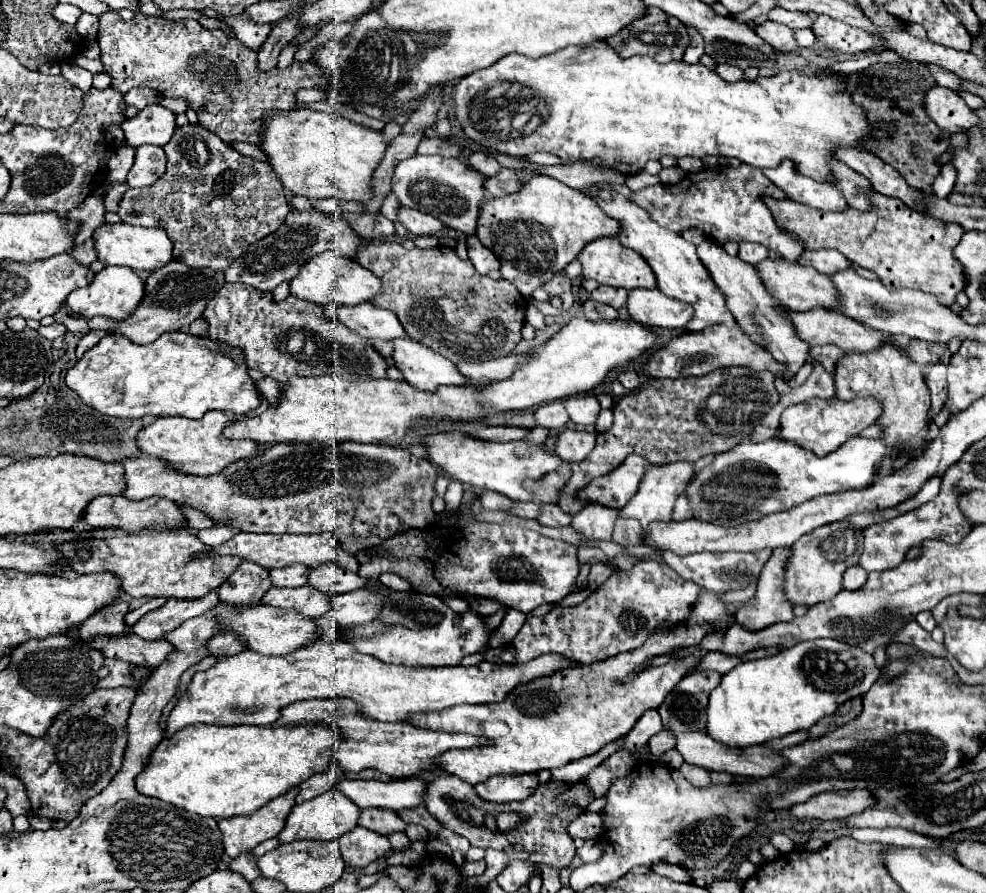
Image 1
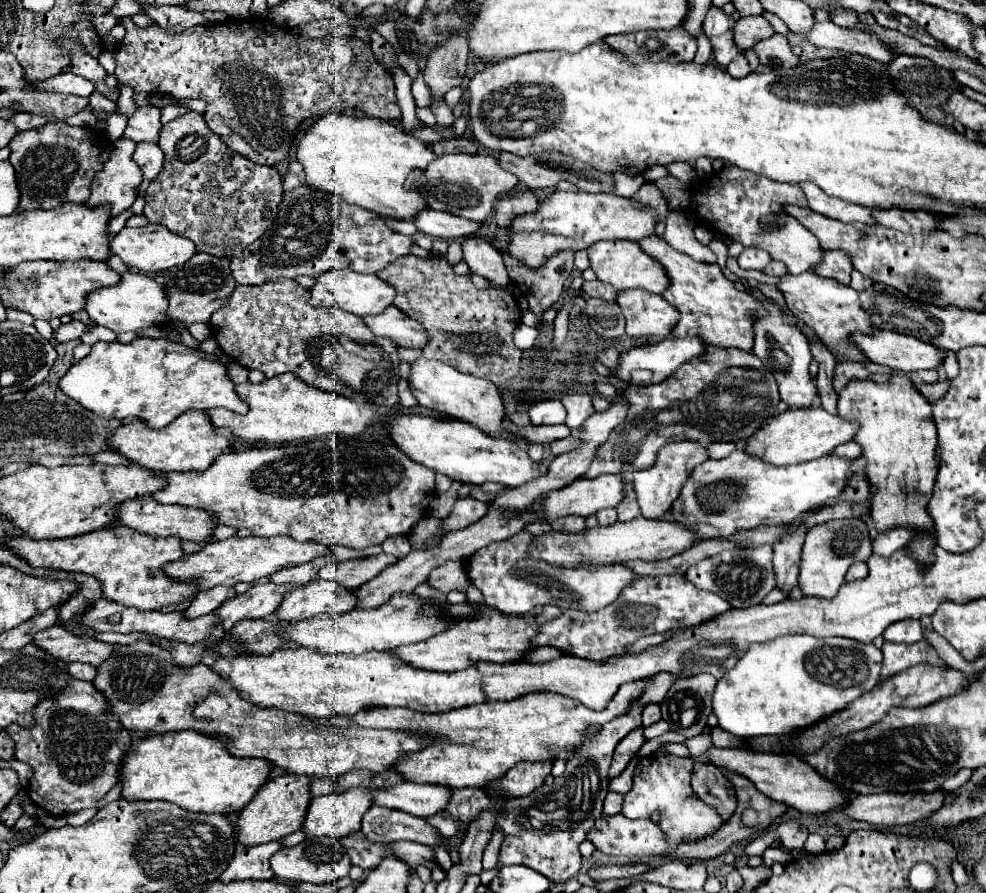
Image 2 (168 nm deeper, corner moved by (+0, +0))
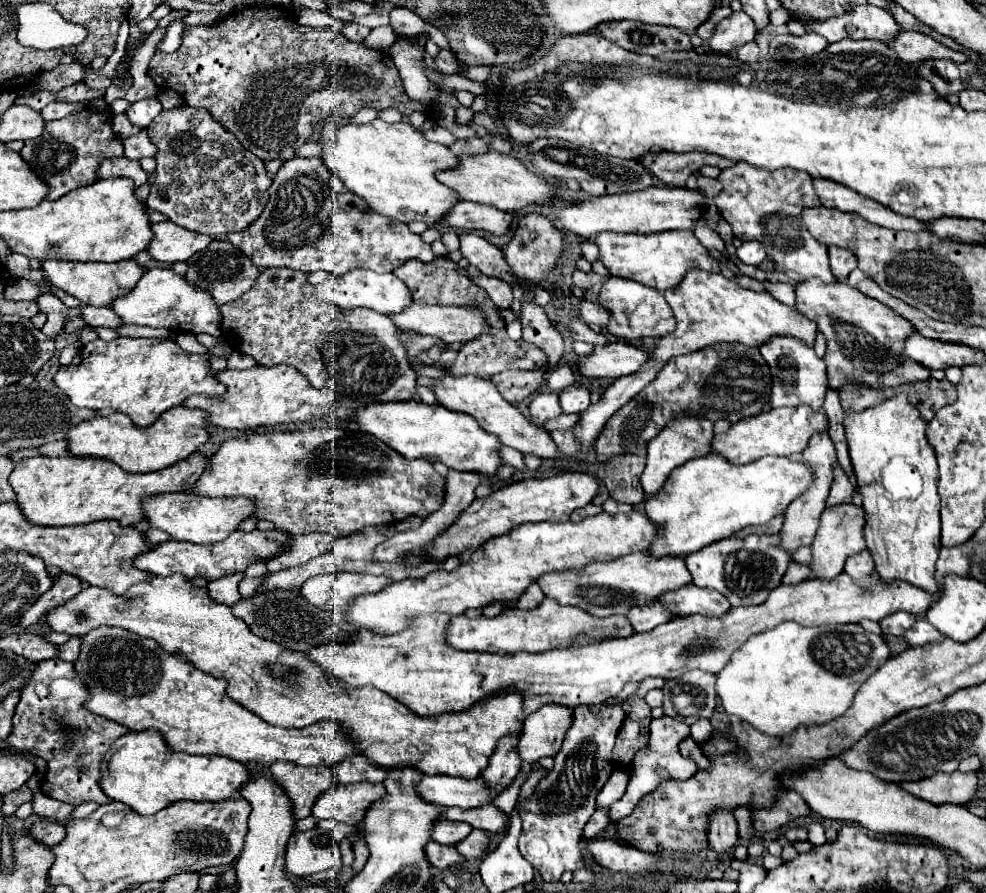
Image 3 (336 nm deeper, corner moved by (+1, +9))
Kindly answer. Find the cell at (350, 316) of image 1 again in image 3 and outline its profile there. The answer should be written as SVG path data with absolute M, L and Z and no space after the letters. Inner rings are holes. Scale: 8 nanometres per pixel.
M412 303L400 313L392 313L390 319L398 329L430 335L446 343L464 343L488 331L480 311L460 307L428 307Z

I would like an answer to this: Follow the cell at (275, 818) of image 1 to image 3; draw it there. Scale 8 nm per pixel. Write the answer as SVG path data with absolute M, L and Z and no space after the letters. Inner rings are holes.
M278 761L278 763L272 763L270 771L274 781L288 795L292 803L292 815L296 821L308 817L316 797L336 783L330 767L316 769L316 767L300 767L300 765Z

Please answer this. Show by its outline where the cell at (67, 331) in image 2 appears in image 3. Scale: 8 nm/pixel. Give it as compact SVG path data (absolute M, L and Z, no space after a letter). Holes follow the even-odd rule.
M82 305L80 307L80 317L84 319L86 325L90 327L118 327L122 321L120 317L116 317L116 313L112 313L112 309L108 307L92 307L92 305Z

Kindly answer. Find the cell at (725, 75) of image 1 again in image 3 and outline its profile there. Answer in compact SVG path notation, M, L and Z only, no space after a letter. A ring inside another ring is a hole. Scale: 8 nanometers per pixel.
M754 41L746 43L744 47L740 47L736 51L736 59L742 63L756 63L758 61L758 45Z

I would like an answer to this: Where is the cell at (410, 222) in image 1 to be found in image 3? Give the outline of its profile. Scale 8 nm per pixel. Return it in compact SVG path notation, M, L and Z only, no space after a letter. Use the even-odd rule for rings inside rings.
M458 201L440 223L456 229L456 231L474 231L484 229L494 235L504 235L514 221L514 213L506 213L500 209L492 209L488 205L476 205L470 201Z

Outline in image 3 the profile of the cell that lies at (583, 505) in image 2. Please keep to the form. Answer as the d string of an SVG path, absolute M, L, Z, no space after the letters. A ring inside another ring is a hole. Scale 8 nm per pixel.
M558 473L546 479L524 479L508 487L504 485L484 499L474 499L472 505L460 513L460 521L456 521L448 533L442 533L436 537L436 541L432 541L432 545L436 545L436 561L444 561L450 555L462 555L468 549L476 549L490 537L504 535L522 523L566 521L574 509L592 503L598 493L600 481L592 473Z

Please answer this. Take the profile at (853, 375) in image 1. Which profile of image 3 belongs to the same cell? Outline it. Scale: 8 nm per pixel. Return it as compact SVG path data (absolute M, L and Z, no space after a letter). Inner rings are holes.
M896 395L884 403L864 409L850 411L844 415L846 441L850 449L852 467L858 481L858 491L864 497L862 509L866 511L866 545L874 557L876 573L882 581L902 579L924 591L936 589L934 565L940 553L940 495L938 495L938 463L936 451L926 437L928 421L922 419L920 411L910 403L908 395Z

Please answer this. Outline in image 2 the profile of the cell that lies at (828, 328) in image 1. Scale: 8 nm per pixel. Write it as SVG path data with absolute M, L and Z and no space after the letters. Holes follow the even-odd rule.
M877 330L875 336L855 334L853 342L863 350L863 354L875 362L895 370L913 372L913 370L937 370L945 362L945 350L937 350L913 336Z

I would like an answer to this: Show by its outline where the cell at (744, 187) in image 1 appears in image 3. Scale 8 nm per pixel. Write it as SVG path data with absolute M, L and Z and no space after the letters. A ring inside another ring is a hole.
M734 163L720 173L718 181L722 183L722 191L714 197L714 203L738 239L760 241L768 253L768 259L774 261L774 267L784 271L792 281L806 281L808 277L834 281L828 263L828 247L816 241L800 221L800 209L808 203L804 201L806 195L810 195L810 205L820 205L808 173L796 169L764 173L764 169Z

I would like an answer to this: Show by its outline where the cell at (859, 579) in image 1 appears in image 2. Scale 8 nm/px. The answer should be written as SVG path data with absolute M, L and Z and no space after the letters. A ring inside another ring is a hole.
M857 562L849 568L847 572L847 582L853 582L853 580L861 580L867 576L867 564L865 562Z

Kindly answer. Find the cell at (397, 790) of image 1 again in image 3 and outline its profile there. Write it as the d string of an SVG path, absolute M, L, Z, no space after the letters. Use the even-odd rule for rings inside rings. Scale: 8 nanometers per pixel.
M448 775L422 777L422 781L416 785L416 791L432 805L456 805L468 809L490 803L486 797L488 791L484 789L484 781L480 781L480 777L476 777L476 781Z

